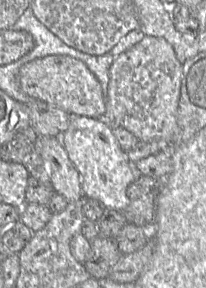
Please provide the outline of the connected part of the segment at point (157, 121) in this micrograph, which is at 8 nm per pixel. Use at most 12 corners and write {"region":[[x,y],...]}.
{"region":[[145,35],[115,57],[104,118],[178,145],[182,64]]}

